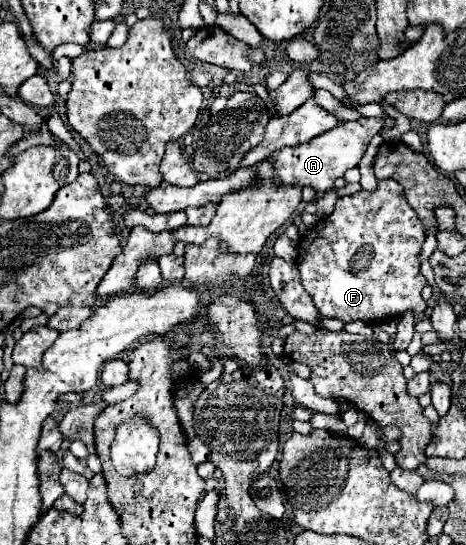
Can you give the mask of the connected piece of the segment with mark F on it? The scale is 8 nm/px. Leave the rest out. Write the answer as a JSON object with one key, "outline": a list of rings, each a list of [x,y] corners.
{"outline":[[[387,178],[381,180],[373,192],[359,190],[353,196],[339,198],[333,214],[307,230],[299,244],[299,256],[295,264],[301,272],[301,284],[313,296],[321,316],[339,318],[343,322],[383,322],[387,318],[401,316],[407,310],[419,314],[427,308],[427,302],[421,298],[421,290],[427,286],[427,282],[419,272],[417,260],[423,242],[425,230],[421,228],[421,220],[413,208],[407,204],[405,194],[401,192],[401,184]]]}

